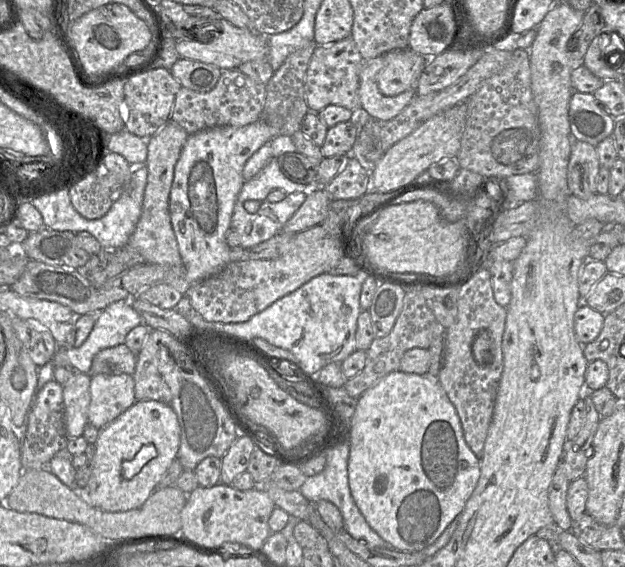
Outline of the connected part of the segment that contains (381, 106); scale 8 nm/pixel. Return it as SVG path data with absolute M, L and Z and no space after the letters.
M384 56L363 60L359 73L360 107L373 119L387 122L401 113L415 98L416 88L394 96L384 96L377 84L377 75L384 66Z

